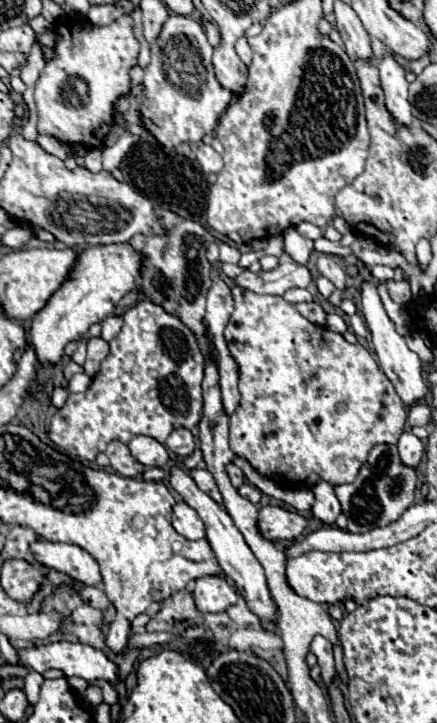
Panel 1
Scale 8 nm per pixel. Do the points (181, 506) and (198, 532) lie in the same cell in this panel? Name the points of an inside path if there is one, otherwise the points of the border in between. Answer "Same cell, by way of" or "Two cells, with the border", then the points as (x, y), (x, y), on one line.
Same cell, by way of (192, 532)

